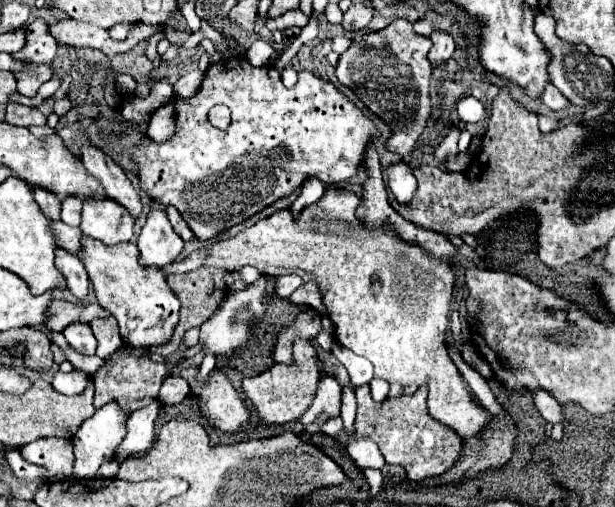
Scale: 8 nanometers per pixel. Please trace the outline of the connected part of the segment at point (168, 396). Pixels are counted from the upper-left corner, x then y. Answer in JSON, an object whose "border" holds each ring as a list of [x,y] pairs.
{"border":[[[168,376],[160,388],[158,400],[162,404],[180,404],[188,394],[190,394],[190,386],[188,386],[188,382],[184,382],[184,378]]]}

